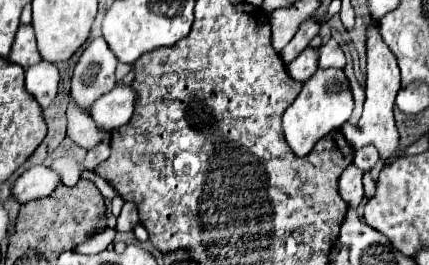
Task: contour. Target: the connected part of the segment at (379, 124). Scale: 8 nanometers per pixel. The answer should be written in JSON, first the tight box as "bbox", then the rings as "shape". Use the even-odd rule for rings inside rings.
{"bbox":[343,19,401,159],"shape":[[[371,19],[371,23],[367,25],[367,85],[365,85],[367,99],[365,99],[363,115],[355,127],[351,123],[343,125],[343,133],[351,143],[351,147],[359,149],[365,145],[375,145],[379,149],[381,159],[389,159],[397,153],[399,133],[393,121],[393,105],[399,87],[401,87],[401,77],[399,77],[395,55],[391,53],[391,49],[387,49],[387,45],[383,45],[383,39],[379,37],[379,21]]]}

